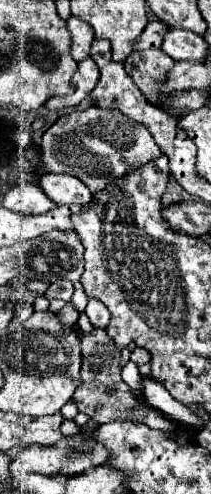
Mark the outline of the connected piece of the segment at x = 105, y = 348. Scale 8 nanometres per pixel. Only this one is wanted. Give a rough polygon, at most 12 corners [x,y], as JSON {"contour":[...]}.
{"contour":[[106,330],[82,336],[72,400],[96,424],[126,420],[166,432],[176,422],[134,398]]}

